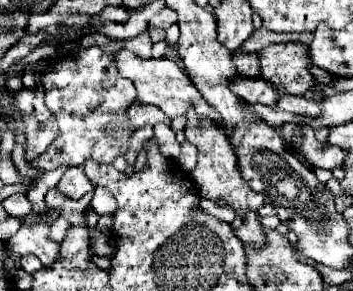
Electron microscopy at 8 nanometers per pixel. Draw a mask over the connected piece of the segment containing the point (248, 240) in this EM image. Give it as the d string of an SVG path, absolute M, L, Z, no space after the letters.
M249 214L249 220L245 220L245 224L241 224L241 228L235 230L235 236L243 244L249 244L253 248L259 248L265 242L265 236L261 232L261 224L257 218L259 218L257 214Z

